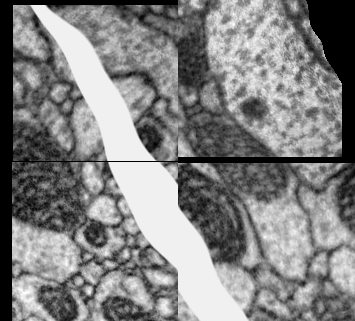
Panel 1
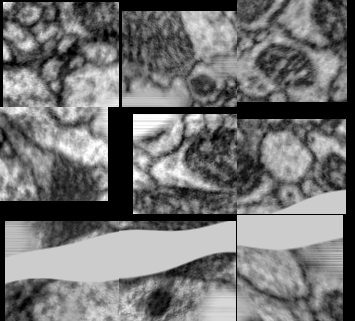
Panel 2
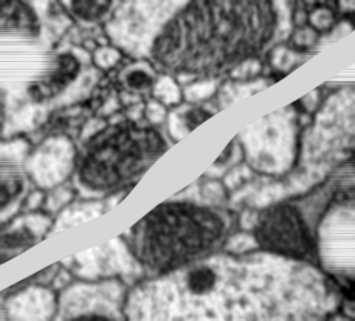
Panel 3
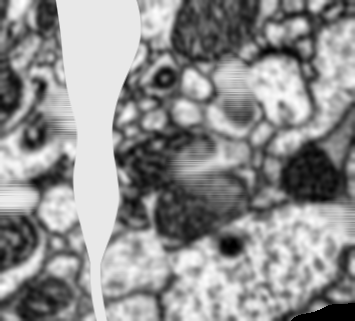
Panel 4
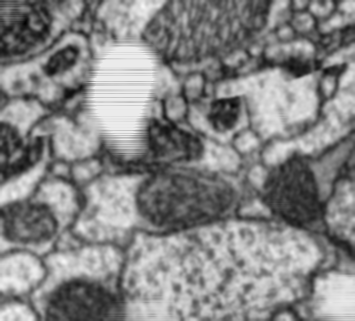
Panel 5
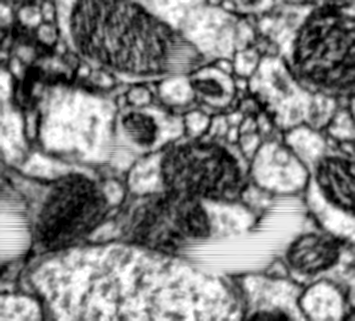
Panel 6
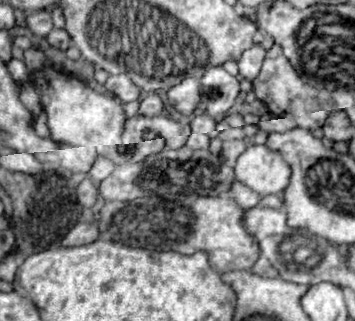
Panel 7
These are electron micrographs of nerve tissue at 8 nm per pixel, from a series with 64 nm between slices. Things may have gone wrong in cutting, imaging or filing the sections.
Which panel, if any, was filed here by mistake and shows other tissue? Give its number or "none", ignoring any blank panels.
none

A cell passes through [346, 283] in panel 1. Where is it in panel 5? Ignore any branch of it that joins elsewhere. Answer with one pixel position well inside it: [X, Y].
[18, 273]

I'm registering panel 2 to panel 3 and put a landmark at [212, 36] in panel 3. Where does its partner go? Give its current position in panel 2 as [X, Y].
[141, 24]

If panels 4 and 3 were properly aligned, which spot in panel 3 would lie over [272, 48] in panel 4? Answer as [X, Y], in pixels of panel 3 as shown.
[271, 73]

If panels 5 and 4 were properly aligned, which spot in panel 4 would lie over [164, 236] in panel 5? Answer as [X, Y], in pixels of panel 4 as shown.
[188, 244]

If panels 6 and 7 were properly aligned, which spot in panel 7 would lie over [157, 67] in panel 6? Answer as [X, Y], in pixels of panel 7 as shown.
[174, 71]

